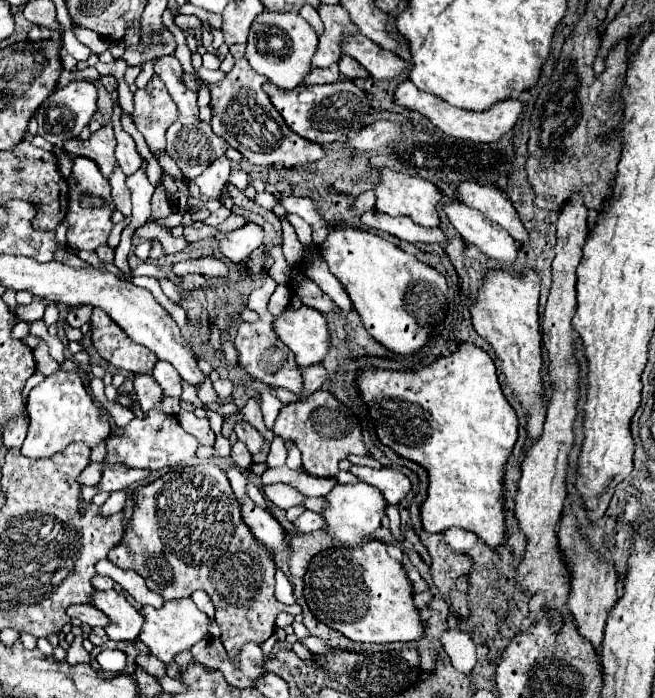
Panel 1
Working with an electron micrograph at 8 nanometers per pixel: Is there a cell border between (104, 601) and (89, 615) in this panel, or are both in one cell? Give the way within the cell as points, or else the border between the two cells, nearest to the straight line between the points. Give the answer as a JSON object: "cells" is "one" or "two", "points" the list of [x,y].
{"cells":"two","points":[[87,603],[90,606],[94,606],[94,608],[100,610],[100,612],[103,612],[108,617],[108,620],[110,620],[110,623],[104,629]]}

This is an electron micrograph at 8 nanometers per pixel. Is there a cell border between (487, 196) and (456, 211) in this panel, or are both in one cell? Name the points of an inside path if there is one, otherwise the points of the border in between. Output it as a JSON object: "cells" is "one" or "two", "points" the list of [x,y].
{"cells":"two","points":[[459,199],[464,204],[483,212],[490,220],[503,226],[510,233],[510,236],[520,244]]}

